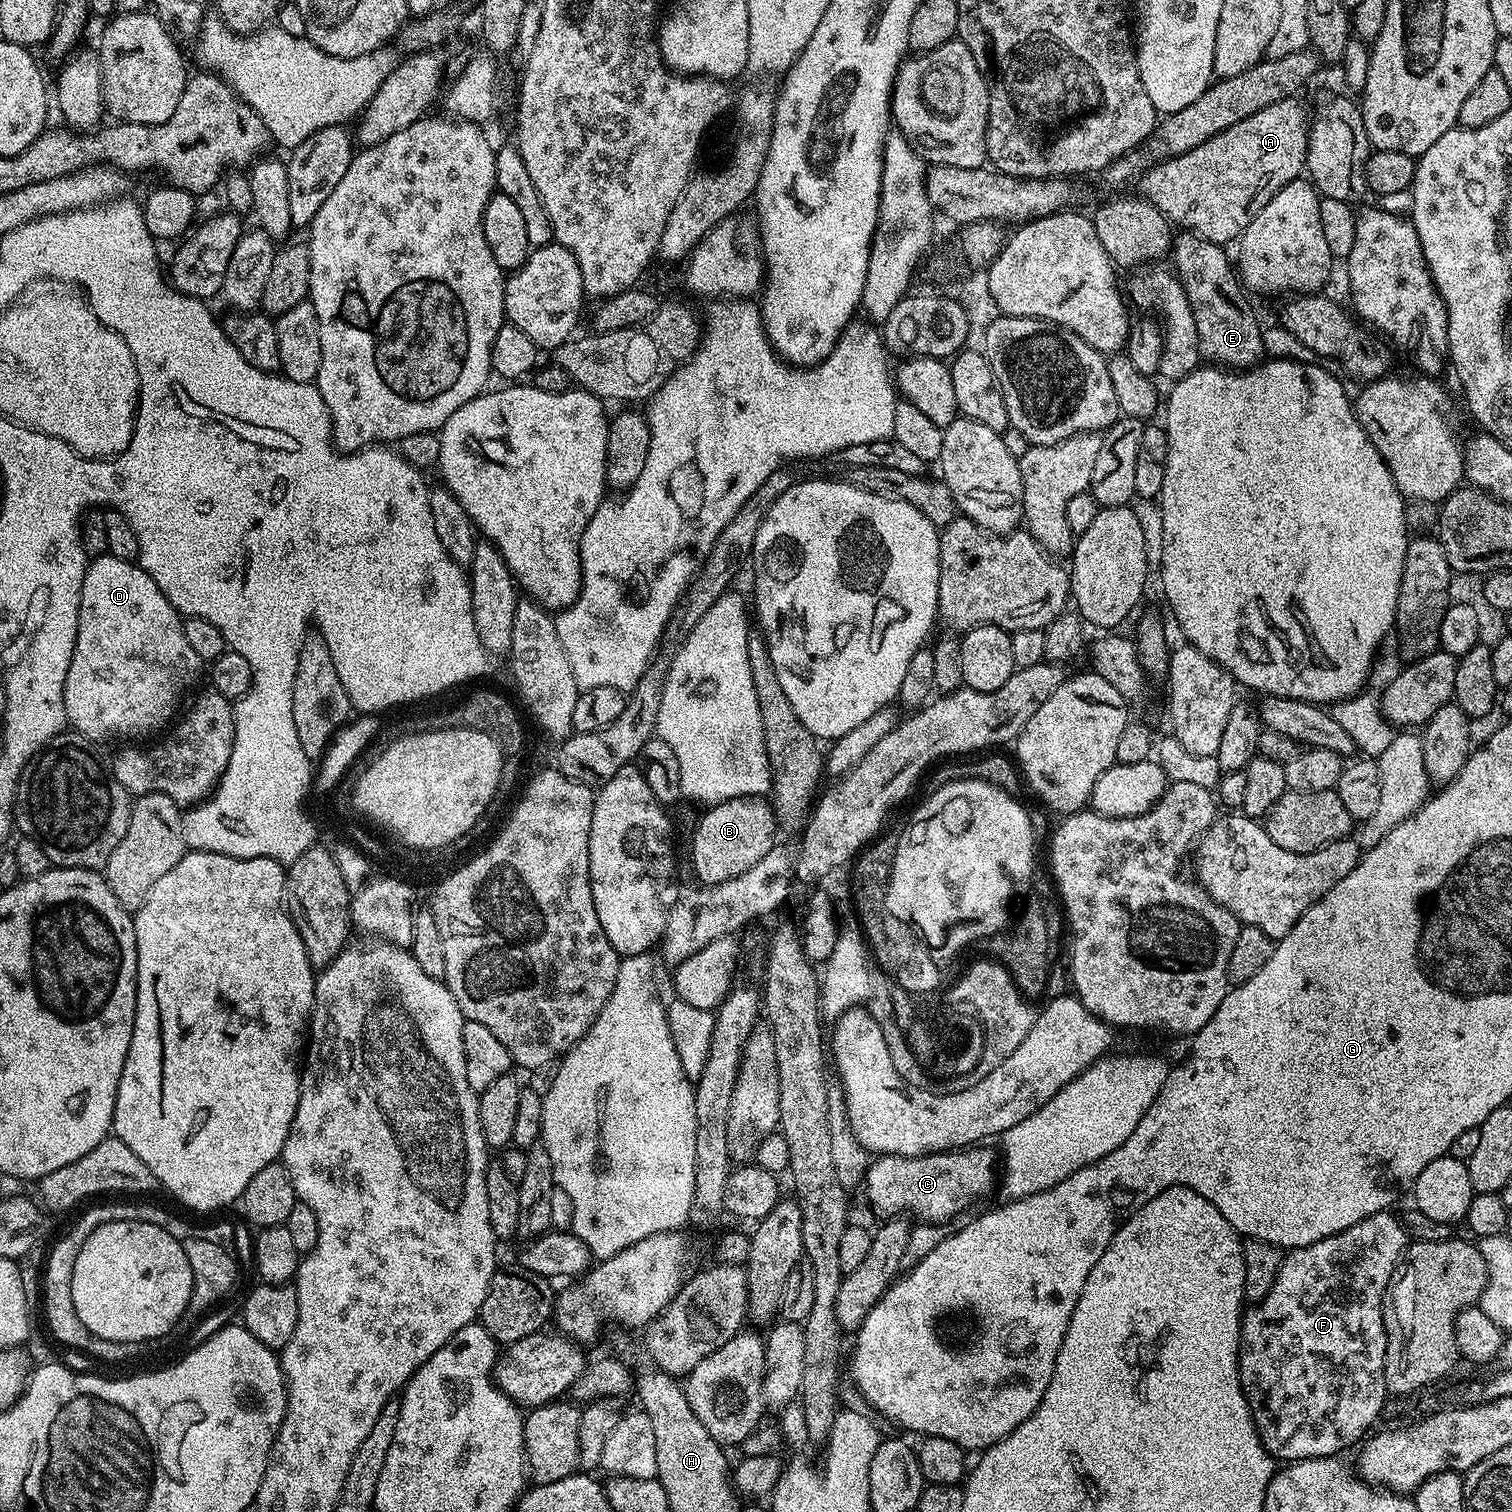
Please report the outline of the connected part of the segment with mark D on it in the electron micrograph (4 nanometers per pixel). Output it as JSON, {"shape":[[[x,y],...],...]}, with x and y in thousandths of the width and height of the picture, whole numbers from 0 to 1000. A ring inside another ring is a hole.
{"shape":[[[73,366],[63,368],[56,375],[56,382],[53,388],[53,399],[50,406],[50,424],[49,425],[48,435],[45,438],[45,442],[42,446],[43,477],[47,481],[48,479],[51,481],[48,482],[54,487],[58,488],[59,490],[71,489],[73,487],[90,487],[92,484],[104,483],[111,476],[113,477],[117,473],[116,468],[118,467],[119,462],[122,460],[122,434],[123,435],[126,435],[127,431],[122,421],[120,405],[117,405],[114,399],[109,396],[102,384],[97,381],[95,376],[91,374],[87,370],[77,368]]]}

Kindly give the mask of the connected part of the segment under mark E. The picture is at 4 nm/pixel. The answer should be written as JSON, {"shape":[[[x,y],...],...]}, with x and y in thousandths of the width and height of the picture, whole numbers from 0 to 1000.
{"shape":[[[783,152],[775,159],[774,177],[782,187],[787,205],[790,205],[790,216],[792,218],[794,236],[812,245],[825,245],[834,240],[837,235],[836,222],[822,194],[817,193],[821,190],[821,188],[815,173],[814,175],[810,167],[812,166],[808,162]]]}

